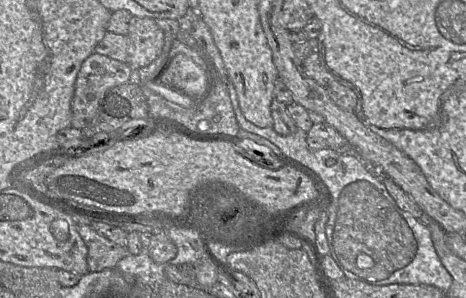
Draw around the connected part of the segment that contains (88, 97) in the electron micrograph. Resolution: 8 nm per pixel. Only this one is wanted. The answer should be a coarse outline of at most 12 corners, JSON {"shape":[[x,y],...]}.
{"shape":[[93,52],[82,63],[71,125],[86,127],[111,87],[130,82],[128,63]]}

